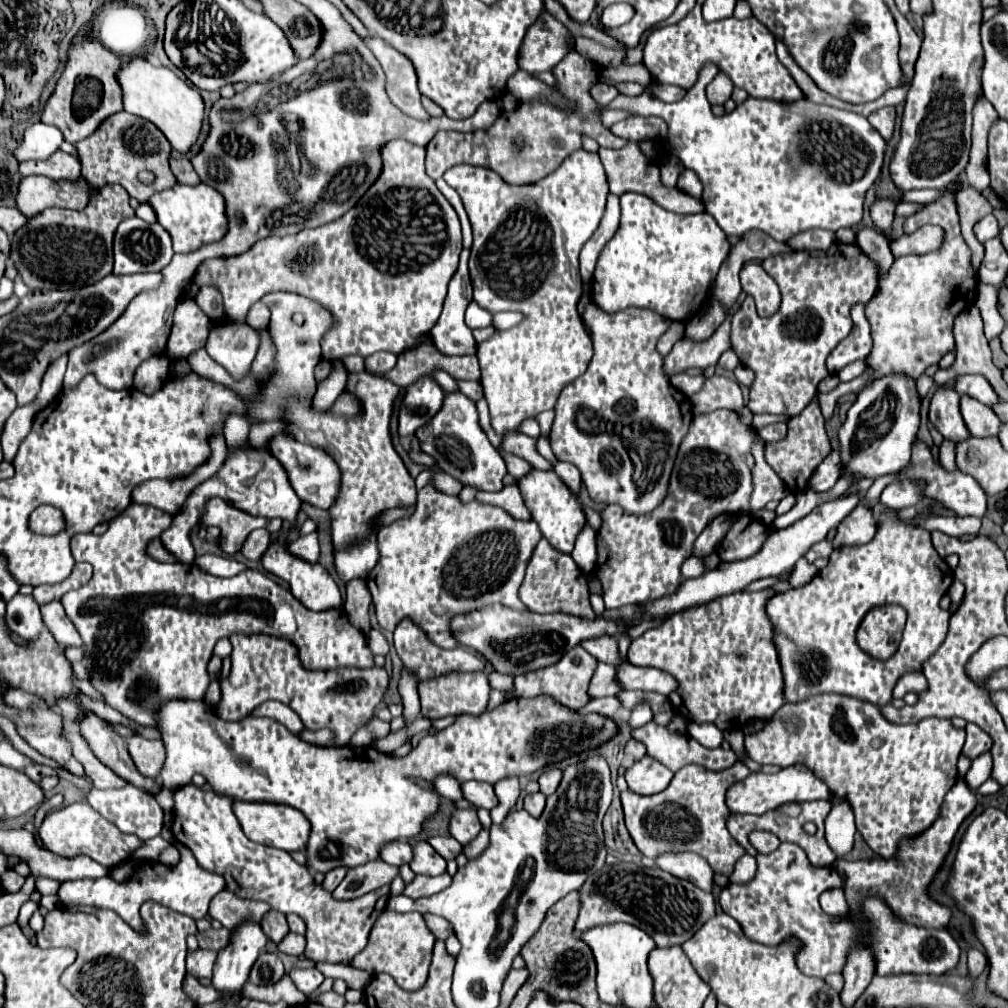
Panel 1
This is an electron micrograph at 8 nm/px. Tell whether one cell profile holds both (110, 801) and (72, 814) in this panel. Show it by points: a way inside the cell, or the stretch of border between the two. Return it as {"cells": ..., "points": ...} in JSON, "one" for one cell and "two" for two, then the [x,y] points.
{"cells":"two","points":[[86,802],[105,817],[106,820],[114,823],[123,833],[133,834],[144,842]]}

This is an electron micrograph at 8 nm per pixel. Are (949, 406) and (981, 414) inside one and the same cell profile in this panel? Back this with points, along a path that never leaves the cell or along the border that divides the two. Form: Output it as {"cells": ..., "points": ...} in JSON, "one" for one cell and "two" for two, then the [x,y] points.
{"cells":"two","points":[[961,395],[961,400],[959,403],[961,417],[963,418],[963,421],[965,421],[965,425],[969,430],[970,436]]}

